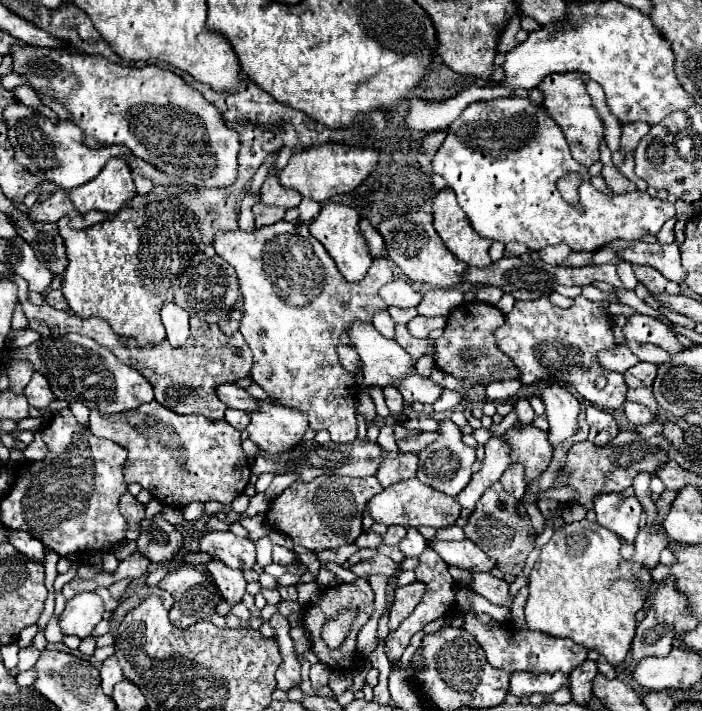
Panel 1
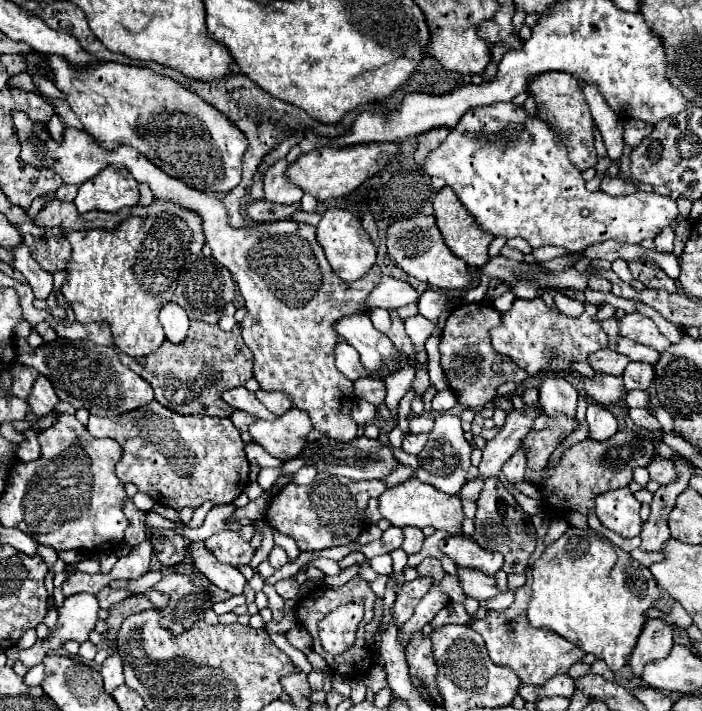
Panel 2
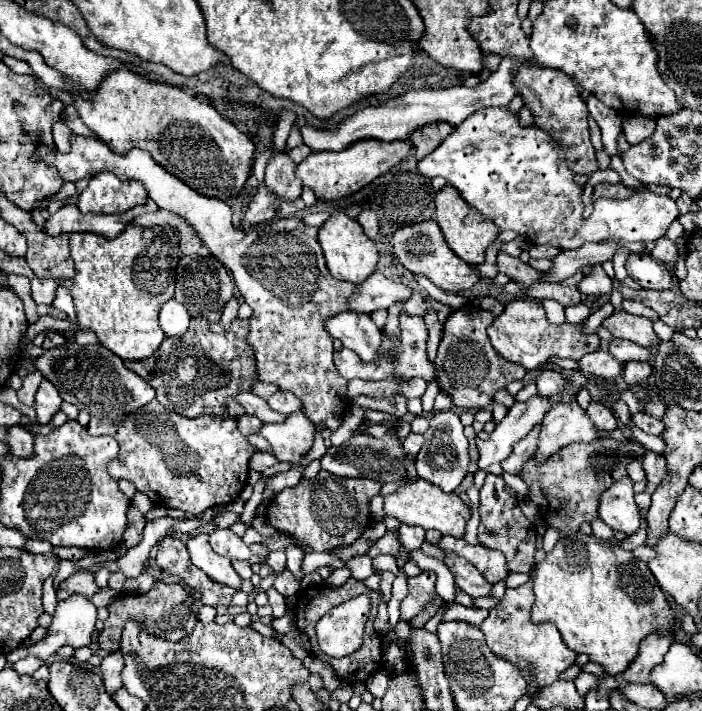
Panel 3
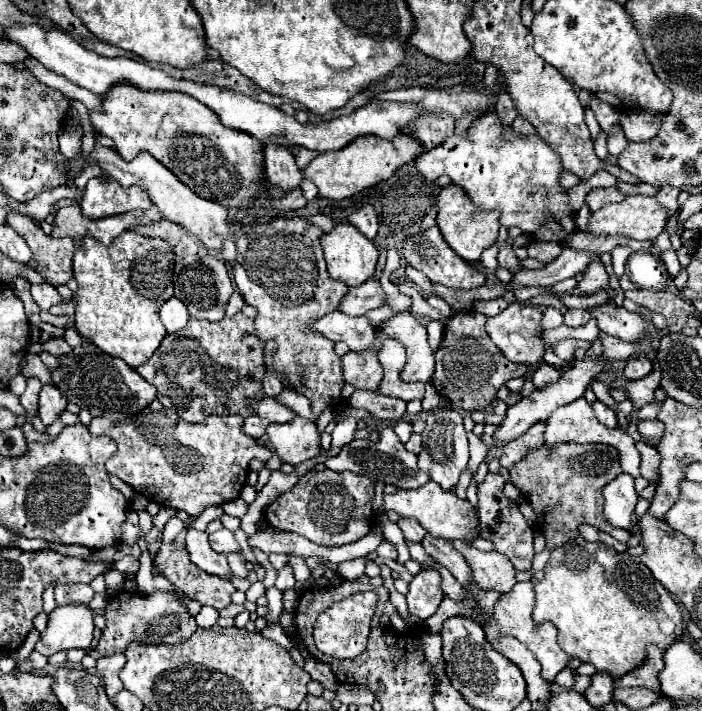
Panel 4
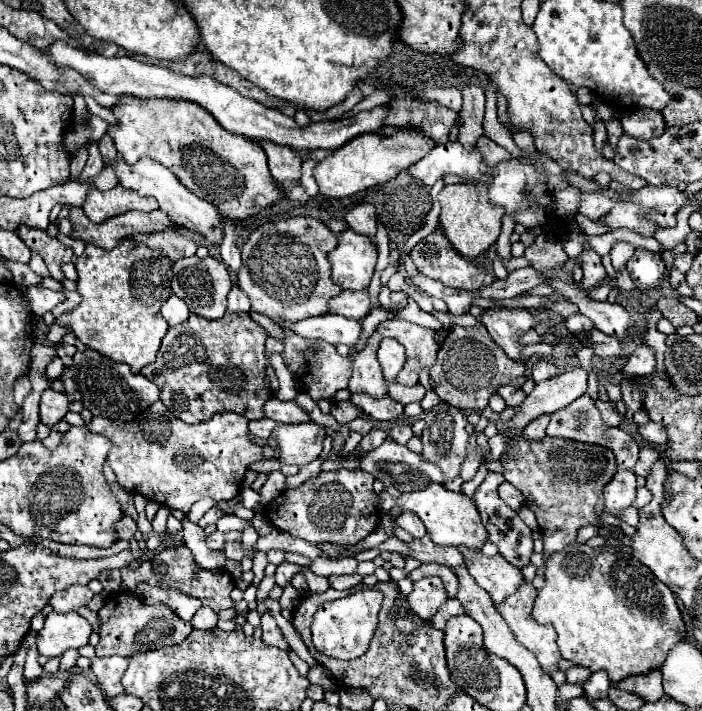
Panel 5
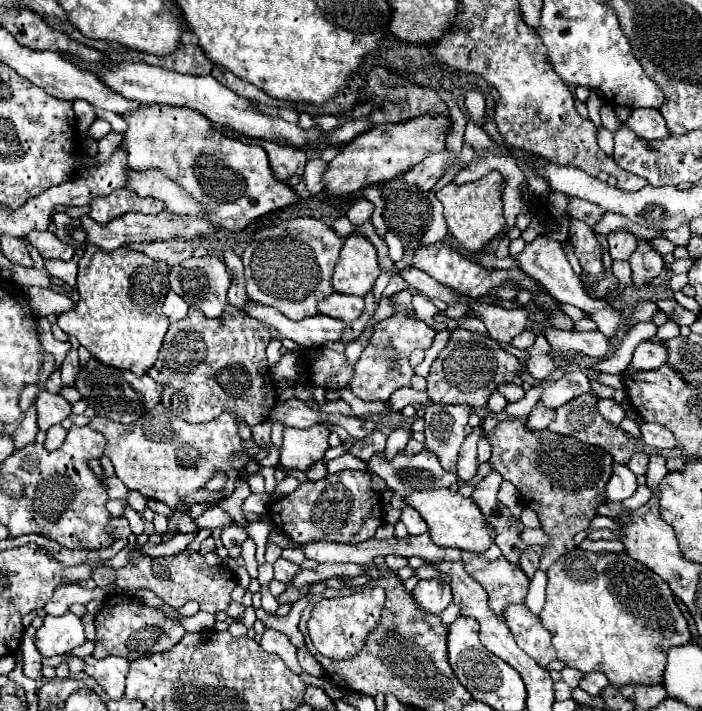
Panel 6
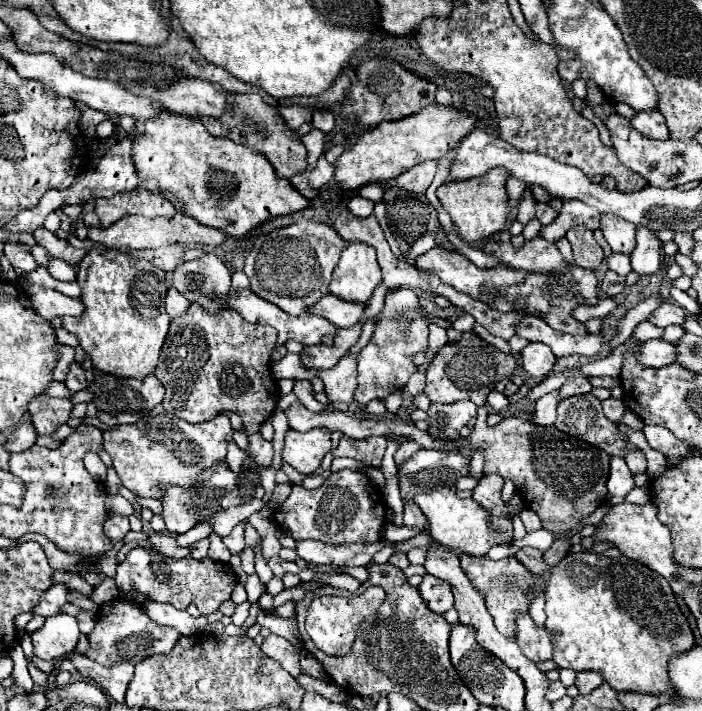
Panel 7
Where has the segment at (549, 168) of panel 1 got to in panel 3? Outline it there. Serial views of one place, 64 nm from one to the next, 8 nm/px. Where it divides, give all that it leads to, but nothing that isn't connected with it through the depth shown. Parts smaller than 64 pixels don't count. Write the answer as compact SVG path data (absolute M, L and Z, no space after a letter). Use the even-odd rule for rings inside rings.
M484 108L466 118L434 152L418 162L418 170L426 178L442 176L454 188L460 190L462 198L476 208L482 216L494 218L500 230L514 230L532 244L550 244L556 248L578 248L586 242L650 242L666 234L672 220L678 216L676 202L668 196L656 196L652 192L634 192L626 200L600 198L594 202L594 212L588 220L582 220L582 186L572 182L574 172L566 166L564 150L552 140L550 134L536 126L522 128L518 116L500 108Z

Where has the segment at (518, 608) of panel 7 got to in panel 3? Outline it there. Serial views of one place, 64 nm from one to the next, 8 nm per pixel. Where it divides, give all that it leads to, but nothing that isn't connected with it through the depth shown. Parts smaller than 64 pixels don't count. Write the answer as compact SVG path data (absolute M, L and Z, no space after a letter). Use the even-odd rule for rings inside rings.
M444 536L440 546L444 550L452 550L458 556L466 558L470 564L474 564L478 568L478 572L490 582L504 582L510 574L508 566L506 566L506 558L502 552L498 550L490 550L484 546L470 546L466 544L462 538L454 538L454 536Z

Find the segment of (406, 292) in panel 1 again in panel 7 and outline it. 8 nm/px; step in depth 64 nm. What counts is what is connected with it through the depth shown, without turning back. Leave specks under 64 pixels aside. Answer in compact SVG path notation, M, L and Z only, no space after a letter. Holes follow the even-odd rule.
M332 294L320 298L320 302L316 302L312 308L308 308L310 314L316 316L324 316L328 322L336 324L336 328L350 328L358 322L358 318L364 312L364 304L356 304L356 302L346 302L340 300Z

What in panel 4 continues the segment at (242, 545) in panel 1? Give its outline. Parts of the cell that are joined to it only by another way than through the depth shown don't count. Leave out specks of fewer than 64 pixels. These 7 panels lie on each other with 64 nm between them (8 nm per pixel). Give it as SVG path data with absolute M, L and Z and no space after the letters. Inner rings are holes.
M222 528L222 530L218 530L216 534L212 534L210 536L210 544L212 544L212 548L216 550L216 552L240 552L240 546L238 546L238 542L236 542L236 538L234 538L234 534L230 532L230 530L226 530L226 528Z

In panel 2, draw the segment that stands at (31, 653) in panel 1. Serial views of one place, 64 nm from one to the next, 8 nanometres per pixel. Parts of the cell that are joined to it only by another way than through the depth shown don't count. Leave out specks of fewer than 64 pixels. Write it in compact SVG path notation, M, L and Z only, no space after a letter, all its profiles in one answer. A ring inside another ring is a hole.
M72 594L64 600L62 606L56 608L58 622L50 638L38 640L28 650L12 648L6 654L14 660L24 662L24 666L32 668L44 660L52 650L64 646L68 640L76 640L78 644L88 640L88 634L94 630L98 620L98 600L92 594Z

